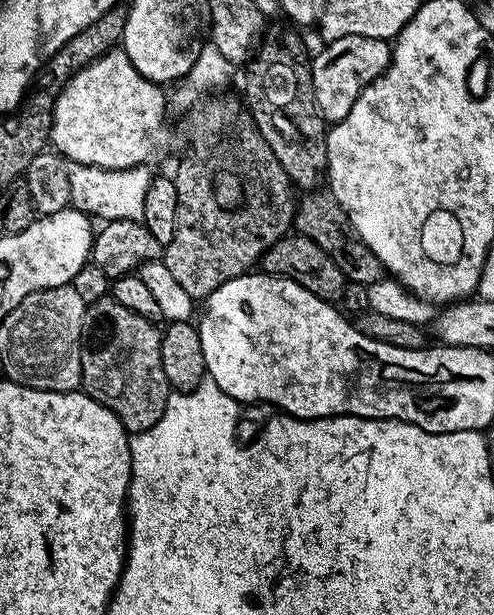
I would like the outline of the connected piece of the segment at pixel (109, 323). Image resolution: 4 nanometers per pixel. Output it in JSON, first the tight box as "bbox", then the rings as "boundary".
{"bbox":[82,295,170,434],"boundary":[[[109,295],[85,308],[84,324],[90,328],[82,346],[83,392],[106,406],[129,434],[154,427],[162,419],[162,411],[166,411],[170,392],[166,371],[162,371],[162,333],[157,322],[134,315]]]}

